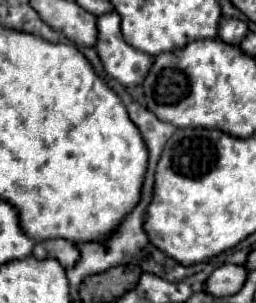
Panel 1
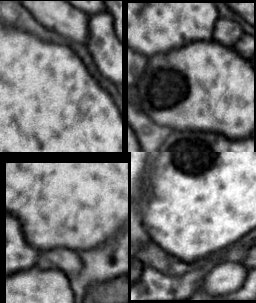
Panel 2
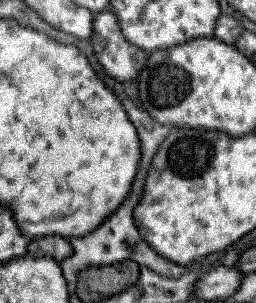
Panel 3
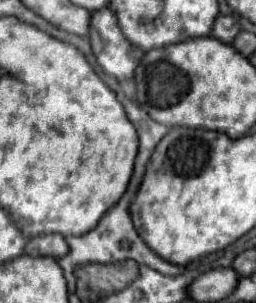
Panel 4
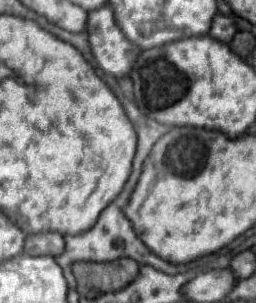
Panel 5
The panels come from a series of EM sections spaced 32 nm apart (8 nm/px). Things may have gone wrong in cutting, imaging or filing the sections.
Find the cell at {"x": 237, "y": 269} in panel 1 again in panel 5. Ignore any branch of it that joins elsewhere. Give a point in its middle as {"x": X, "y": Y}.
{"x": 212, "y": 287}

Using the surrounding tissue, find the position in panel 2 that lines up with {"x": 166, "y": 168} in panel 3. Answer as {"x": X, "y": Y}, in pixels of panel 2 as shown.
{"x": 169, "y": 164}

